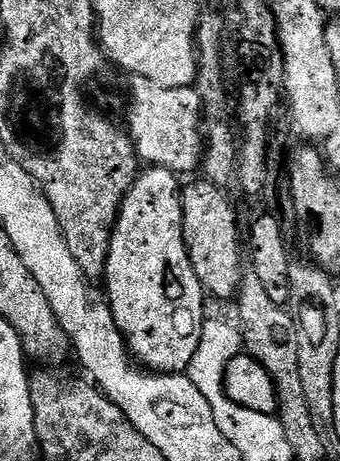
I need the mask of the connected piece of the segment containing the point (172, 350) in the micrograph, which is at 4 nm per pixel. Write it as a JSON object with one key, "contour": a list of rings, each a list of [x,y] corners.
{"contour":[[[144,168],[125,195],[111,231],[106,281],[106,303],[132,358],[153,373],[186,374],[201,343],[205,294],[183,242],[181,181],[170,169]]]}

